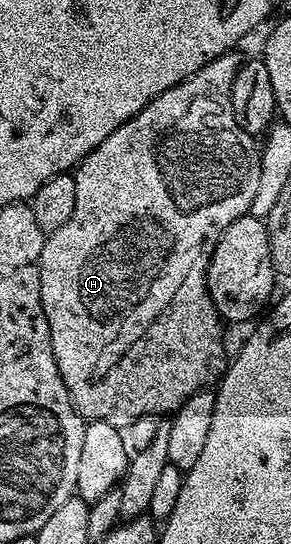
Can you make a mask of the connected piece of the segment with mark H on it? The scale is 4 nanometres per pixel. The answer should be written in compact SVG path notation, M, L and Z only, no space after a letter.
M231 49L224 55L216 56L211 63L205 63L196 74L160 93L142 112L117 127L95 151L89 151L73 172L76 209L72 209L72 217L68 217L66 224L56 229L56 233L43 238L40 253L40 301L48 321L52 353L56 357L60 377L83 420L102 419L121 429L141 415L162 417L165 411L177 411L188 397L209 388L223 374L224 360L227 358L226 347L222 344L224 320L208 293L206 270L222 231L228 229L232 221L249 212L252 197L256 197L256 189L260 186L260 165L264 161L259 144L254 144L257 143L255 136L240 129L232 109L230 86L244 62L243 56L238 56L238 53Z

